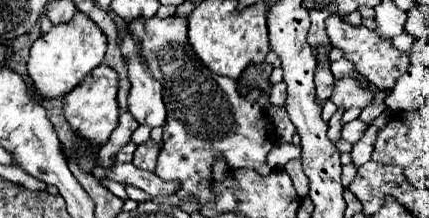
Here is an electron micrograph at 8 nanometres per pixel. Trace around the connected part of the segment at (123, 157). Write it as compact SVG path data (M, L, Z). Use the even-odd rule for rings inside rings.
M131 141L131 143L127 143L117 155L115 155L115 159L113 159L113 163L111 163L111 167L109 169L115 169L119 163L131 163L133 161L133 151L135 151L135 143Z

